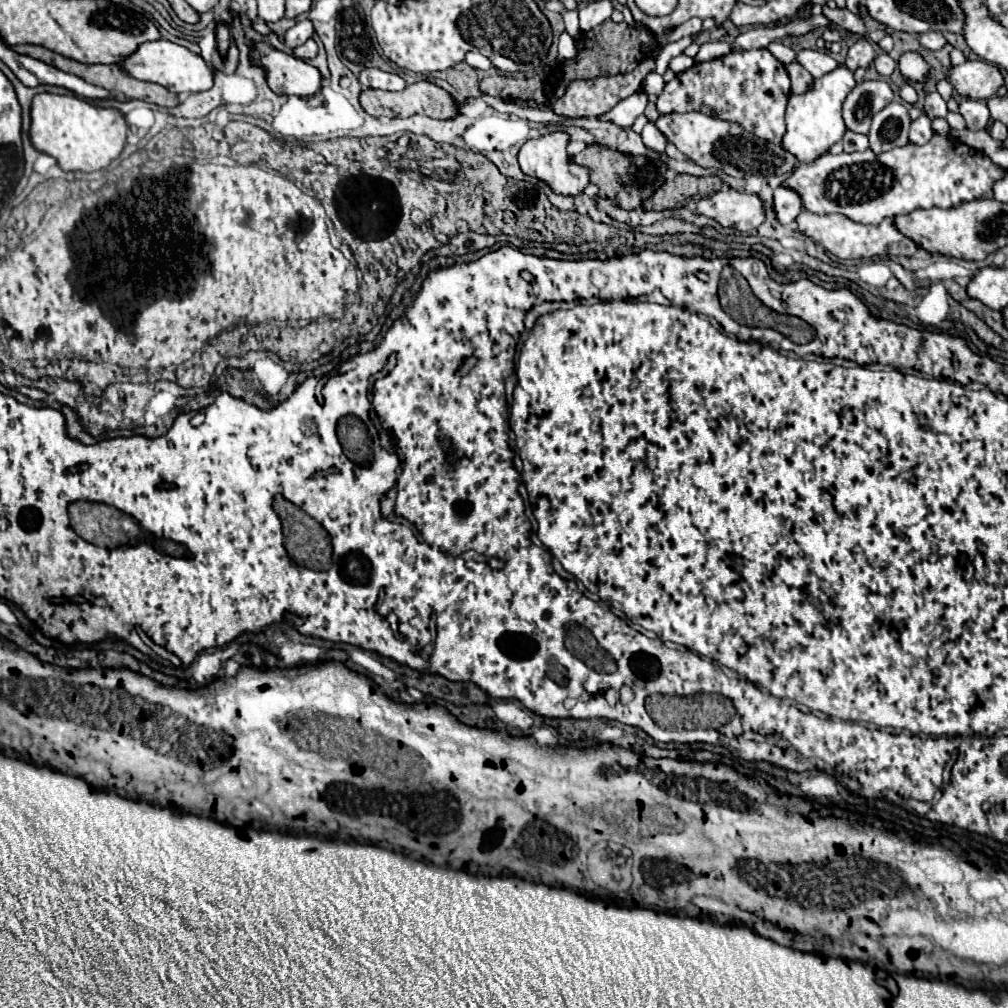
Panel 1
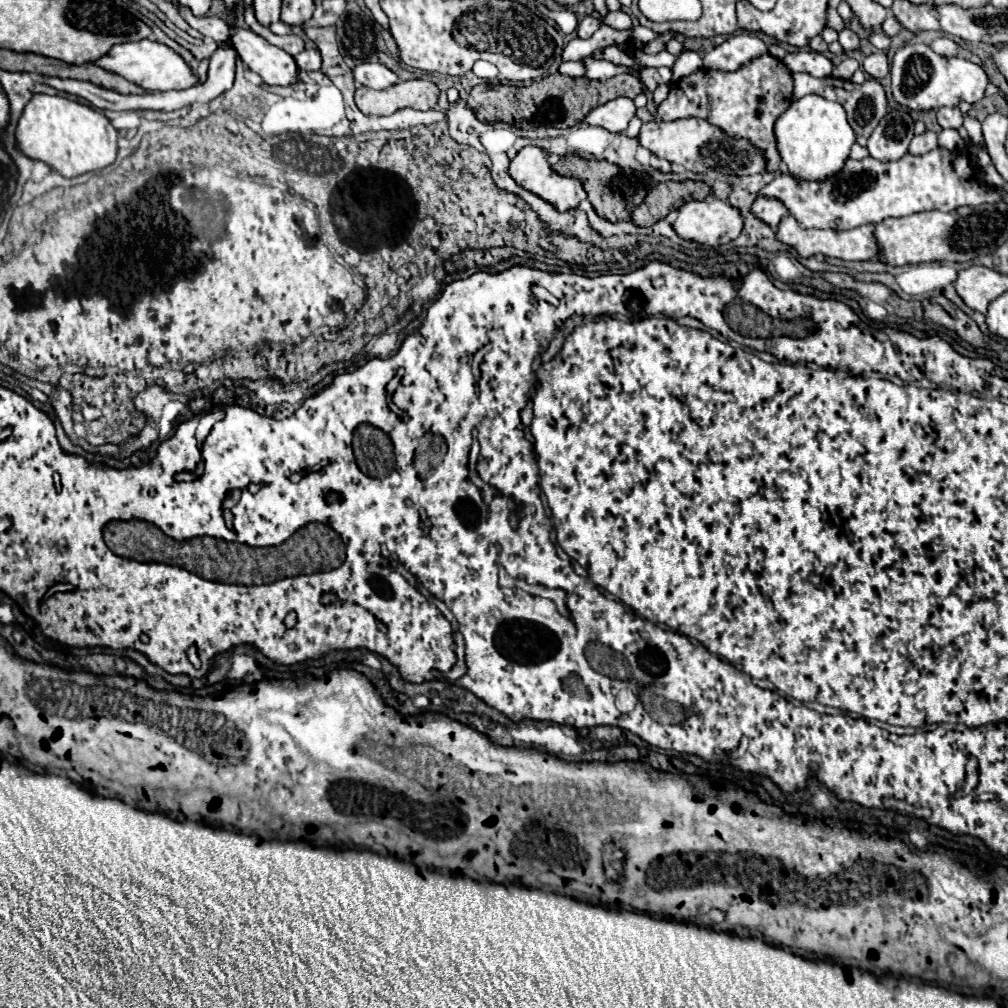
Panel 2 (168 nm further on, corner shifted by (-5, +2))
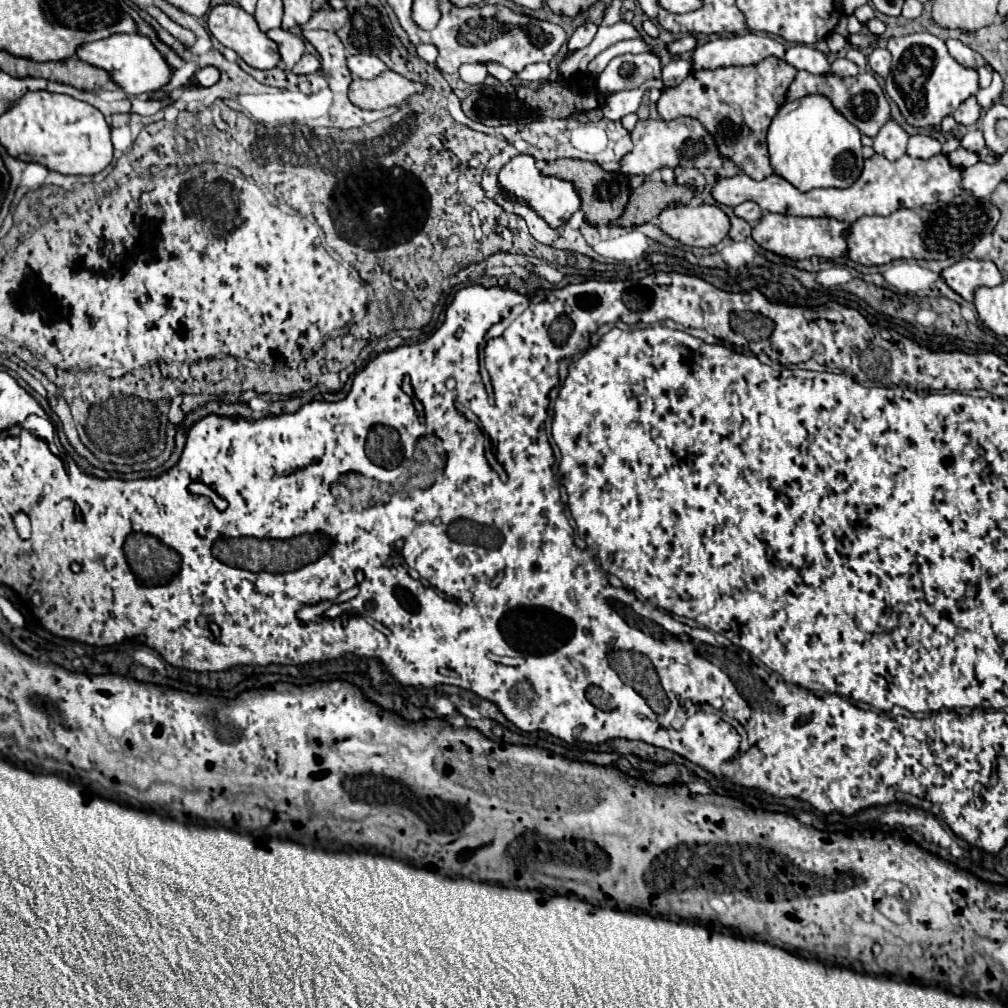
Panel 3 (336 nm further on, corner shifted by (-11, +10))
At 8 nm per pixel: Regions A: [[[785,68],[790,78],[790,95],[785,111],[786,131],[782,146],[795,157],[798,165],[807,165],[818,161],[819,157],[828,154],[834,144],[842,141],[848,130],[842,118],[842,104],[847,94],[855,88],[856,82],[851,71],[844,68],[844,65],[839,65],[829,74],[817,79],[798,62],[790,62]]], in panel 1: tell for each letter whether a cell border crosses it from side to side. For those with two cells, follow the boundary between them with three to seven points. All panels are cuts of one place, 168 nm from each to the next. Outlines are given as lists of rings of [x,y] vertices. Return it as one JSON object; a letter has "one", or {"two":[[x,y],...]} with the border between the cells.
{"A":{"two":[[814,79],[811,88],[806,92],[790,94]]}}

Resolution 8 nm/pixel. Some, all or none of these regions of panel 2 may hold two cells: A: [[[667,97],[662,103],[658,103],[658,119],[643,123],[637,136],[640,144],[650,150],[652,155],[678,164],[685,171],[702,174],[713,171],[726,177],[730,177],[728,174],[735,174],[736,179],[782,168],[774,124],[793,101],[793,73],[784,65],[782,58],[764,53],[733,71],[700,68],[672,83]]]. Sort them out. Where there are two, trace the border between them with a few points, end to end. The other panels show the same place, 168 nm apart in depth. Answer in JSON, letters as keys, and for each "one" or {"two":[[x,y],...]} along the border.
{"A":{"two":[[658,118],[669,121],[699,117],[732,136],[749,139],[764,152],[767,170]]}}

